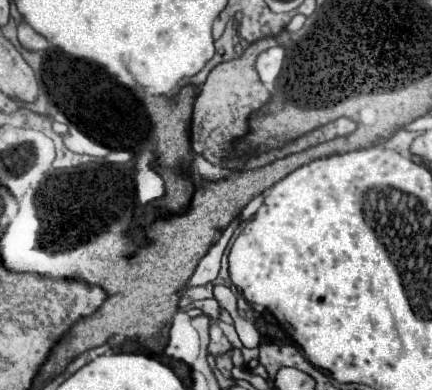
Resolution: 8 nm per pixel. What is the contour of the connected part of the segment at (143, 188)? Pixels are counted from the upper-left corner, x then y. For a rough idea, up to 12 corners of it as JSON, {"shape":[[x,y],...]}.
{"shape":[[153,153],[137,159],[137,199],[147,205],[165,193],[163,179],[151,169]]}

